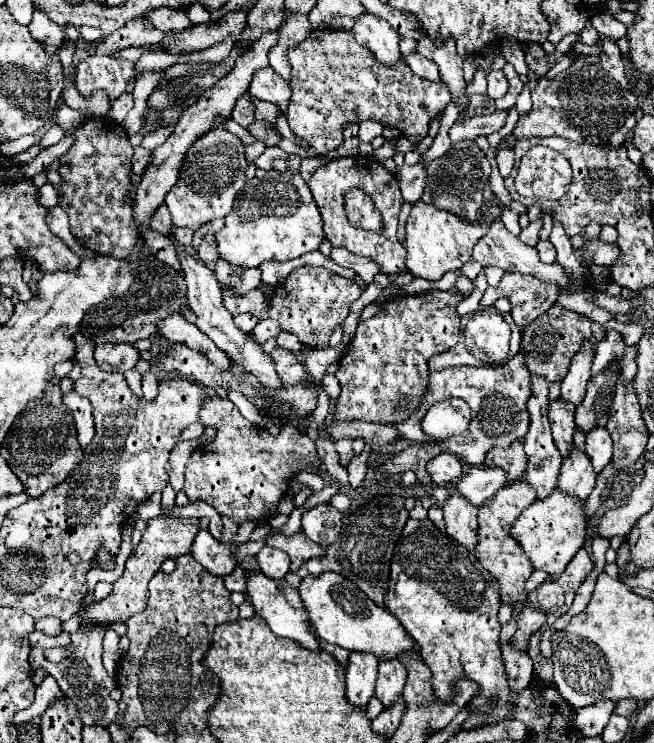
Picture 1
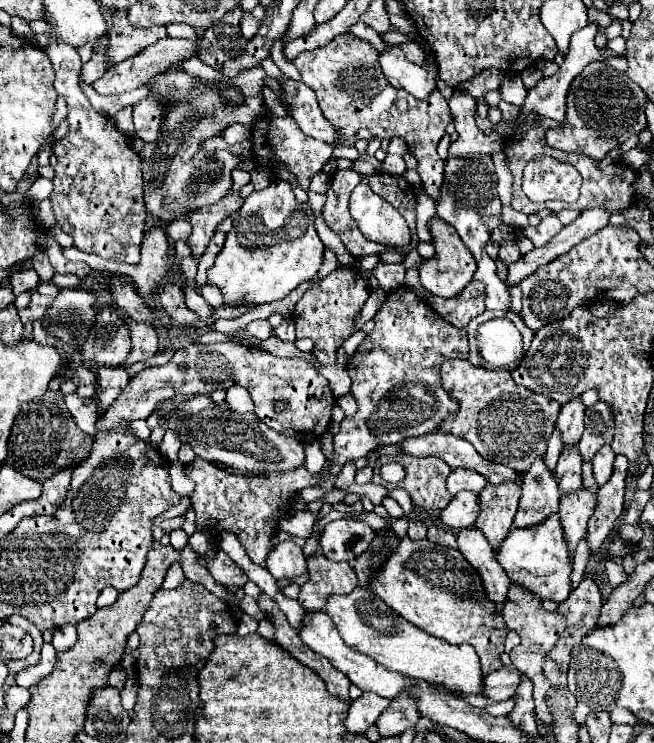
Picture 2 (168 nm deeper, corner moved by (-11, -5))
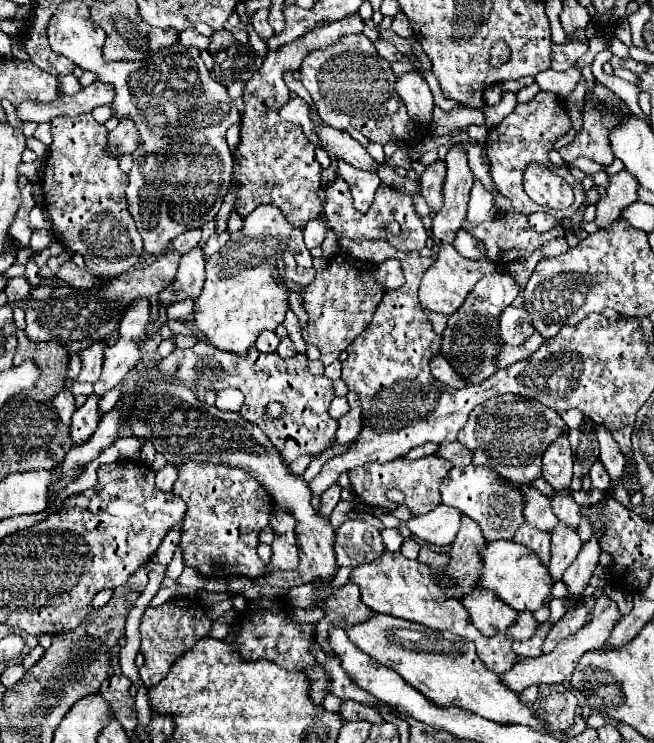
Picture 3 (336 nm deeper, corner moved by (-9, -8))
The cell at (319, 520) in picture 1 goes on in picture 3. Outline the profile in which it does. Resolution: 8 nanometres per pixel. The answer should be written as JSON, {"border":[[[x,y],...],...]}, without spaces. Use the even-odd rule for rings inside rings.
{"border":[[[349,520],[335,532],[335,558],[339,566],[361,566],[381,556],[385,544],[375,526]]]}

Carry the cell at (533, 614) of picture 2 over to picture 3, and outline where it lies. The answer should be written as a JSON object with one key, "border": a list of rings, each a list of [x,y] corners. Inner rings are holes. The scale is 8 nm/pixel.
{"border":[[[523,610],[523,612],[517,614],[515,624],[511,624],[511,626],[507,628],[507,636],[509,636],[511,640],[519,640],[519,642],[521,642],[521,640],[533,638],[539,628],[541,628],[541,624],[533,618],[533,612]]]}

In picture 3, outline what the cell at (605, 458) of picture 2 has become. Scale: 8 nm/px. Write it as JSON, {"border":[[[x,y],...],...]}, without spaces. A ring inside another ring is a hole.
{"border":[[[595,460],[595,464],[591,466],[591,470],[589,470],[589,478],[591,478],[591,482],[593,482],[593,488],[597,488],[597,490],[605,492],[605,490],[609,488],[611,478],[609,478],[609,474],[605,472],[605,466],[603,466],[599,460]]]}

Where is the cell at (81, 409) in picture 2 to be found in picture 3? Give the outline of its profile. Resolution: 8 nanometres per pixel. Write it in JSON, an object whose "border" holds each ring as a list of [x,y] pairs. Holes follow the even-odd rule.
{"border":[[[67,388],[61,390],[61,392],[53,398],[53,406],[57,408],[59,418],[63,420],[63,424],[71,426],[71,416],[73,416],[73,412],[77,410],[77,406],[75,406],[75,402],[73,402],[73,394],[71,394]]]}

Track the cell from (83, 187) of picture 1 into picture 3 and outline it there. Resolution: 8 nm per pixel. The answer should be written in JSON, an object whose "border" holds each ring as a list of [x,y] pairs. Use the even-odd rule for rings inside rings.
{"border":[[[91,114],[81,116],[55,116],[51,120],[53,144],[51,154],[45,164],[43,174],[43,204],[47,208],[51,230],[55,238],[71,252],[79,252],[85,258],[87,268],[103,278],[115,278],[121,272],[133,270],[143,254],[143,240],[135,228],[135,220],[129,214],[129,202],[125,198],[125,188],[129,176],[119,168],[119,158],[109,152],[107,130],[103,124],[95,122]]]}

